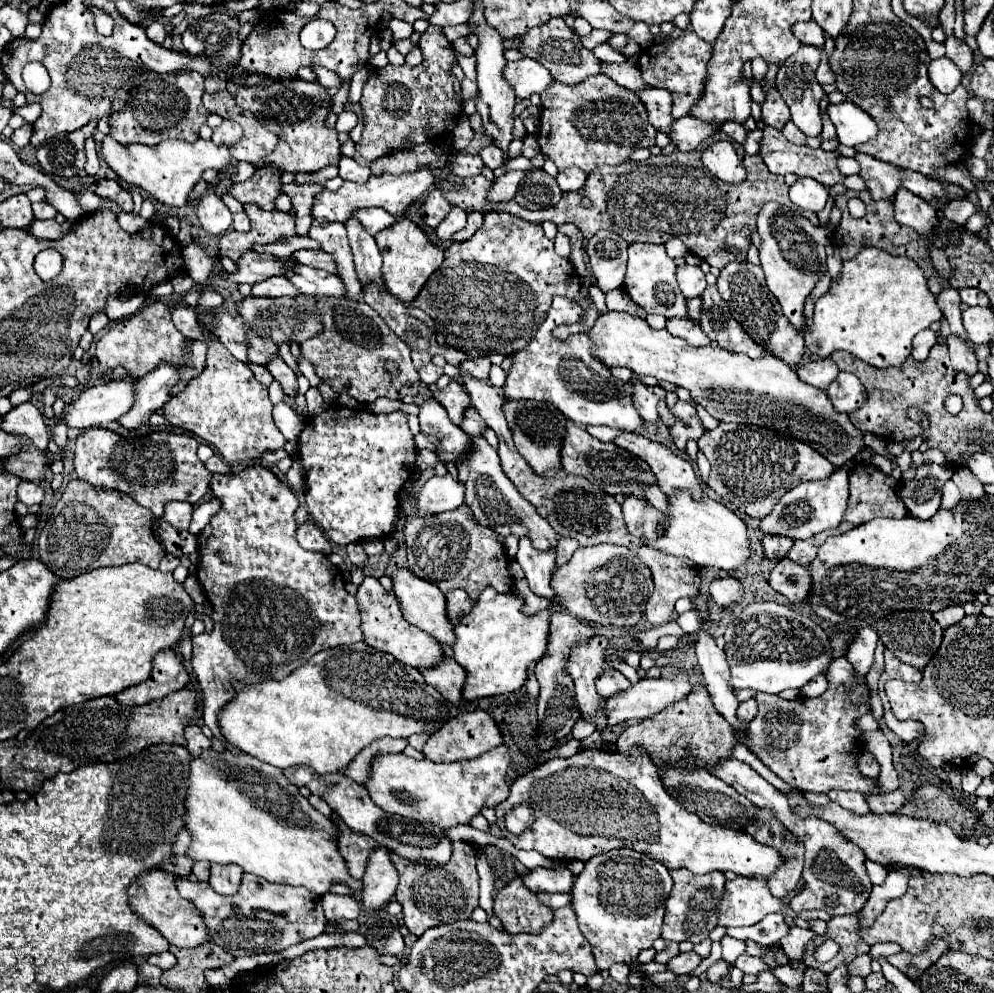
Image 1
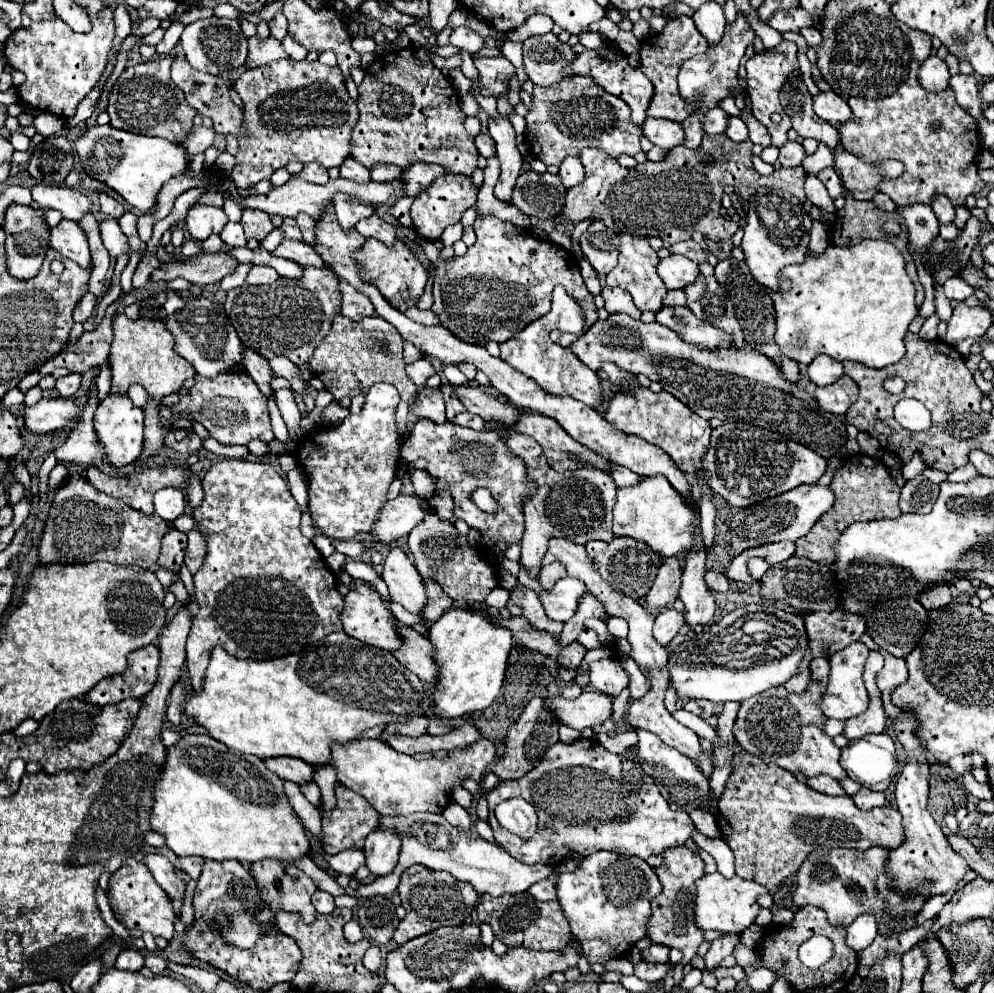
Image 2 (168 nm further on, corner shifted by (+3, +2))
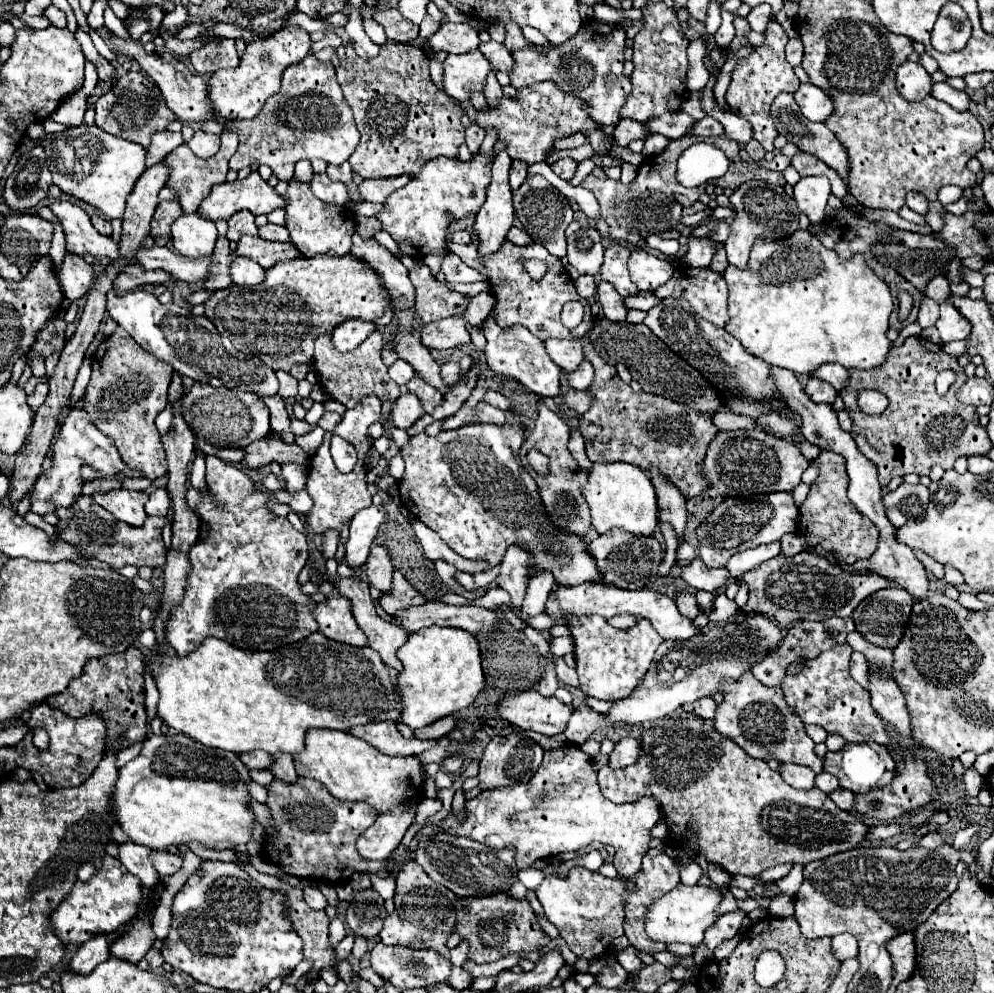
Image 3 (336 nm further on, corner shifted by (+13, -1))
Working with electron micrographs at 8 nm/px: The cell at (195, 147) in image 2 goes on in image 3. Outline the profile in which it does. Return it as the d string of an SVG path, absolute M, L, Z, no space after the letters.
M162 130L162 132L152 134L152 142L146 148L146 168L150 168L154 162L160 162L162 158L166 158L180 144L184 144L184 138L180 132Z

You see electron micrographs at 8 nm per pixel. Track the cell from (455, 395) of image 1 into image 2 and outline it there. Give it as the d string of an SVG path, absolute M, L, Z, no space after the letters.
M422 387L416 395L416 399L410 403L410 409L414 411L416 417L426 417L426 419L432 419L434 423L444 423L446 421L444 395L442 395L440 389Z

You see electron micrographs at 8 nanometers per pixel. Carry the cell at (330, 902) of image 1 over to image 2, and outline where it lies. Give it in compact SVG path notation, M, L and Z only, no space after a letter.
M316 891L316 893L312 895L312 903L314 903L316 911L318 911L318 913L324 913L324 915L328 915L328 913L332 913L332 911L336 909L334 897L332 897L330 893L324 893L324 891Z

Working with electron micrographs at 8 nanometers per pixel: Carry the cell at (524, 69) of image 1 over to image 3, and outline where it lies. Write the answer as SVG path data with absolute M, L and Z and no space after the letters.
M480 50L446 56L442 90L458 102L468 100L472 90L484 92L484 80L488 72L490 72L490 62L484 58Z

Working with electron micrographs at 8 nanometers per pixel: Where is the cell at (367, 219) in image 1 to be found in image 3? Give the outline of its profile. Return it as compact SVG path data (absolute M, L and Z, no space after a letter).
M354 234L350 254L366 260L370 266L374 266L382 274L386 290L392 298L394 310L408 310L414 306L416 294L408 278L408 270L392 252L388 252L374 238L362 240L358 234Z

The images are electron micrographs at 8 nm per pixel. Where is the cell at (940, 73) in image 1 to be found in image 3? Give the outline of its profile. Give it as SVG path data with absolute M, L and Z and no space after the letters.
M904 62L896 70L896 86L904 100L918 102L930 94L930 74L918 62Z

